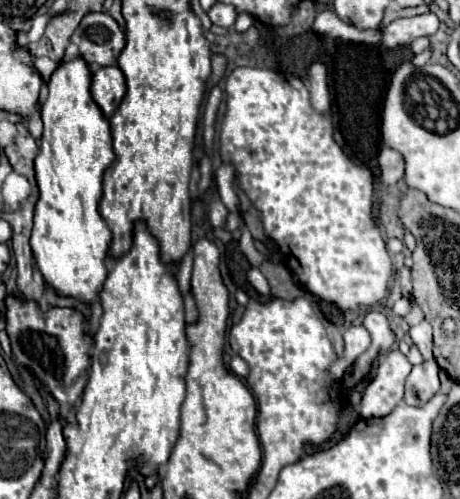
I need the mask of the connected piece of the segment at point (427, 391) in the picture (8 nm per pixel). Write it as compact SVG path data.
M424 361L424 363L412 367L412 373L406 379L404 401L408 405L420 407L430 397L434 397L438 393L438 389L440 389L438 365L436 365L436 361Z

